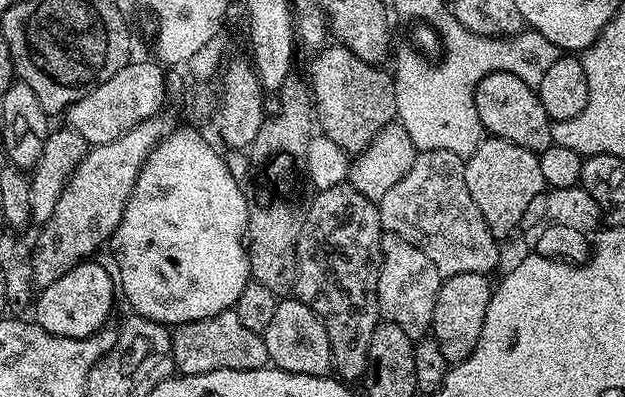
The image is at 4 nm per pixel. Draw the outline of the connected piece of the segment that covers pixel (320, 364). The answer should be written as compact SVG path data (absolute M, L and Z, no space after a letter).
M287 296L279 301L277 312L273 312L273 321L269 323L269 328L263 330L262 336L272 367L298 374L308 374L309 376L327 376L332 373L333 348L329 348L329 332L325 332L325 324L321 324L317 315L298 298Z

